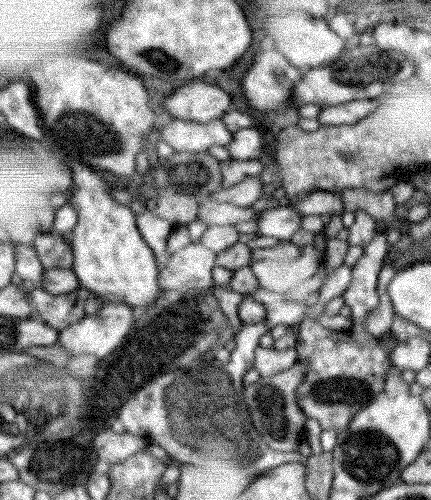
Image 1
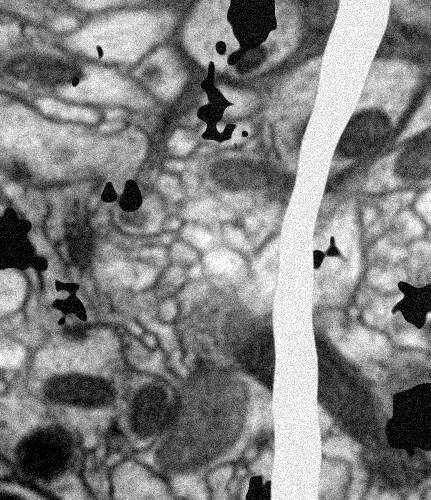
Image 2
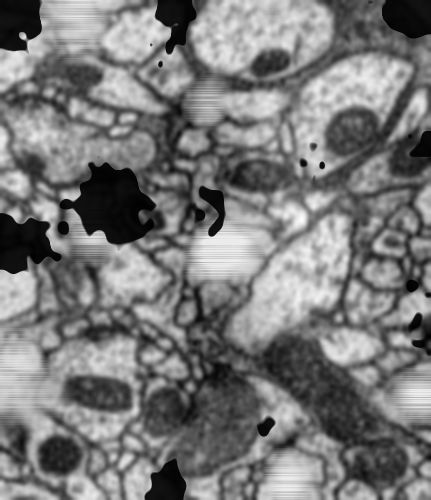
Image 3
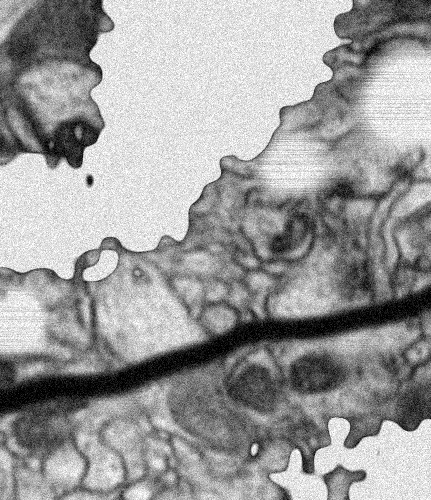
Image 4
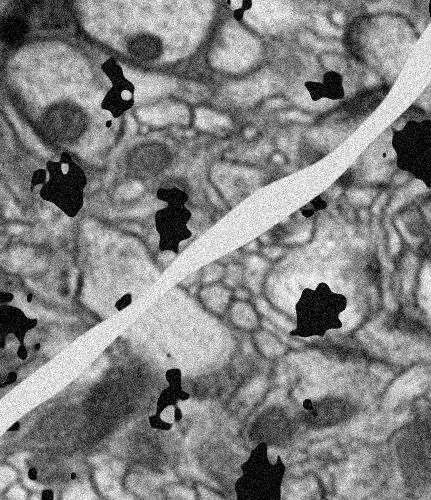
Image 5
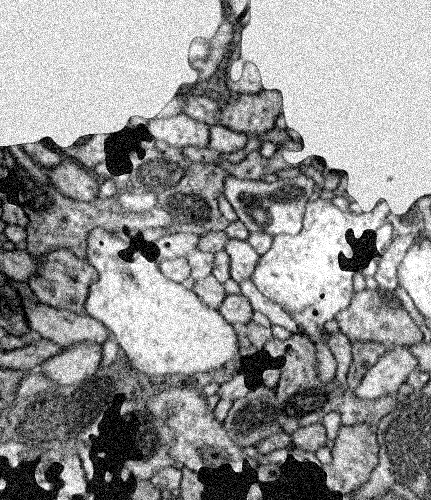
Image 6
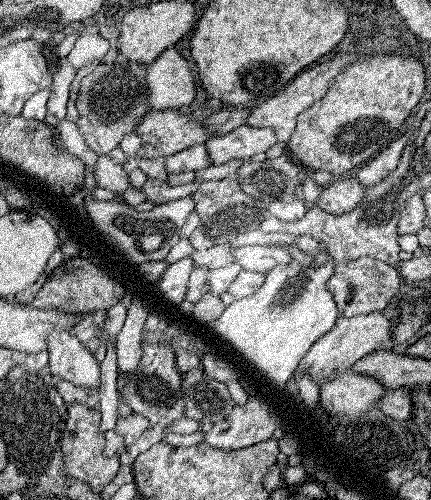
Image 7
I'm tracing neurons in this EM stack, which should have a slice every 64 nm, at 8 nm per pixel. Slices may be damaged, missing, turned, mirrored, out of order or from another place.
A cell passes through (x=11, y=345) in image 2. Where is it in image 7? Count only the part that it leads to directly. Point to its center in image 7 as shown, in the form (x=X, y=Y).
(x=69, y=359)

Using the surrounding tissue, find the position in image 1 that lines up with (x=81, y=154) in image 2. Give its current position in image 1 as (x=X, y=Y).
(x=333, y=156)

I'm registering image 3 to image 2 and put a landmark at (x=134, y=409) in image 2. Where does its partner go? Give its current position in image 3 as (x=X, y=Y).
(x=146, y=410)

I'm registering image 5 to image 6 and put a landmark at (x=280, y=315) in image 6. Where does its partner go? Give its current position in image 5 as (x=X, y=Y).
(x=289, y=324)

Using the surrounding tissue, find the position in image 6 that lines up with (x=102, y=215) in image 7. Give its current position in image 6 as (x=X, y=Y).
(x=303, y=185)

